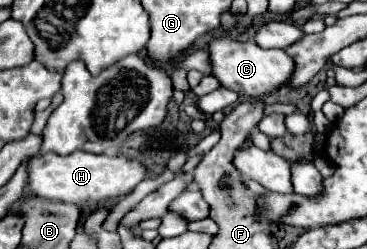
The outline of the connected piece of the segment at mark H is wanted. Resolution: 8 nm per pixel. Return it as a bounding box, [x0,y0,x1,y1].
[29,151,147,203]

